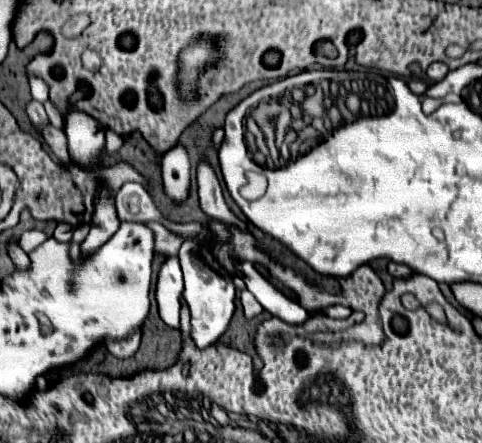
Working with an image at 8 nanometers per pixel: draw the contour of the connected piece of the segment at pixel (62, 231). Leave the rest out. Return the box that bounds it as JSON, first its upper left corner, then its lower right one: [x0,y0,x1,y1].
[53,222,73,242]

